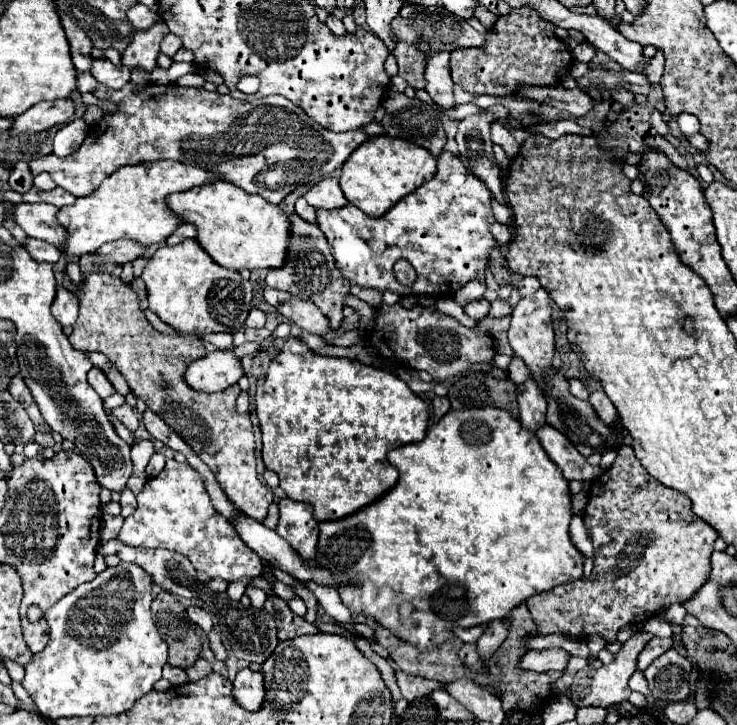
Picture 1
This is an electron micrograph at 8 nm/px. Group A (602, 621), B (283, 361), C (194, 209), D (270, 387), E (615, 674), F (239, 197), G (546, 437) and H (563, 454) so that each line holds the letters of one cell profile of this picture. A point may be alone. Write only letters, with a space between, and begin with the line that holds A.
A
B D
C F
E
G H

